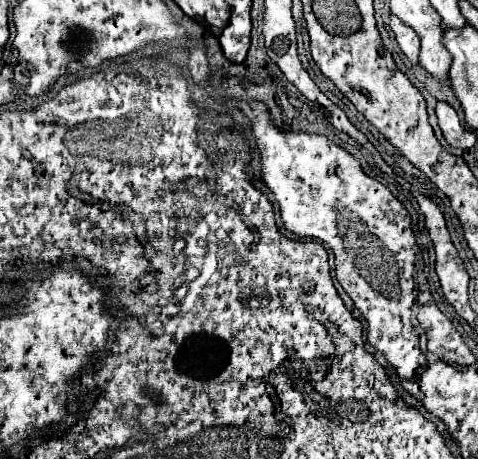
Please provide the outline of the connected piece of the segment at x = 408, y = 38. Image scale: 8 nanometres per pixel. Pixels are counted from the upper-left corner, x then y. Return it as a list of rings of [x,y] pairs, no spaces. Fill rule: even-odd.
[[[390,16],[390,30],[394,32],[400,50],[410,58],[410,62],[416,64],[418,62],[418,50],[420,50],[418,34],[396,16]]]

